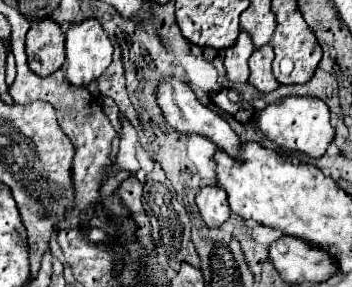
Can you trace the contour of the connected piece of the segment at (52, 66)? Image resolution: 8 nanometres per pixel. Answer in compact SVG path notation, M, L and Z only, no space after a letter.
M54 19L32 23L26 35L26 53L30 69L40 77L48 77L62 67L66 59L64 33Z

